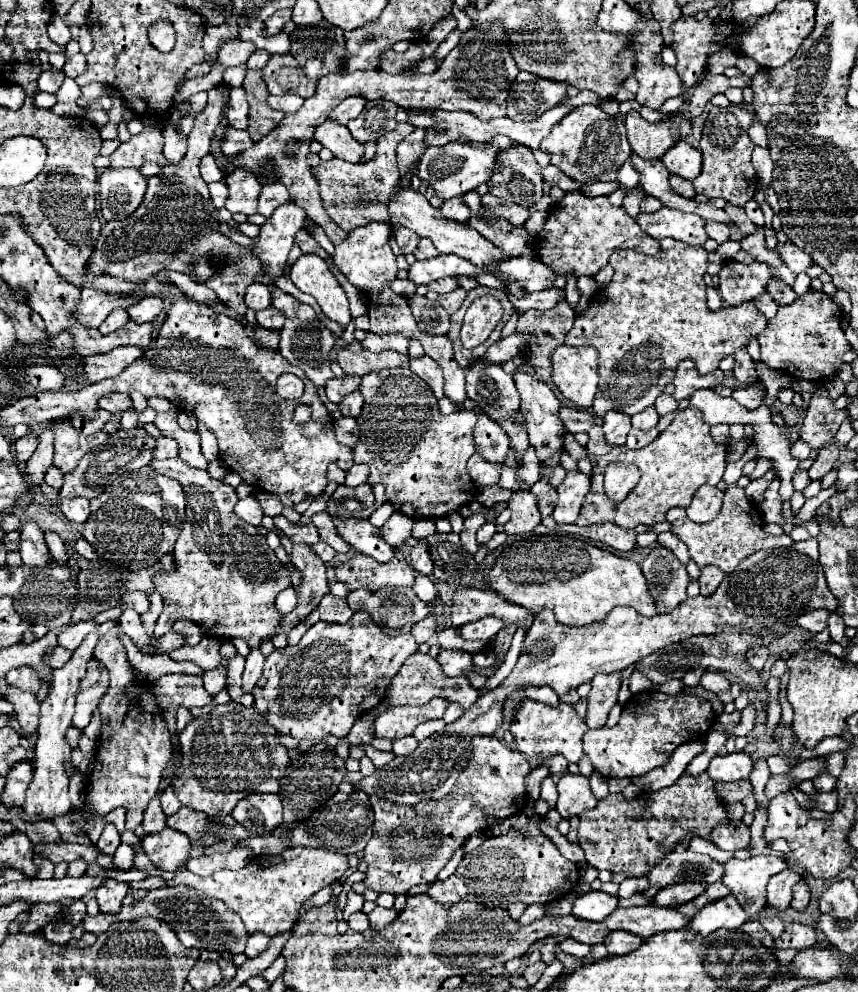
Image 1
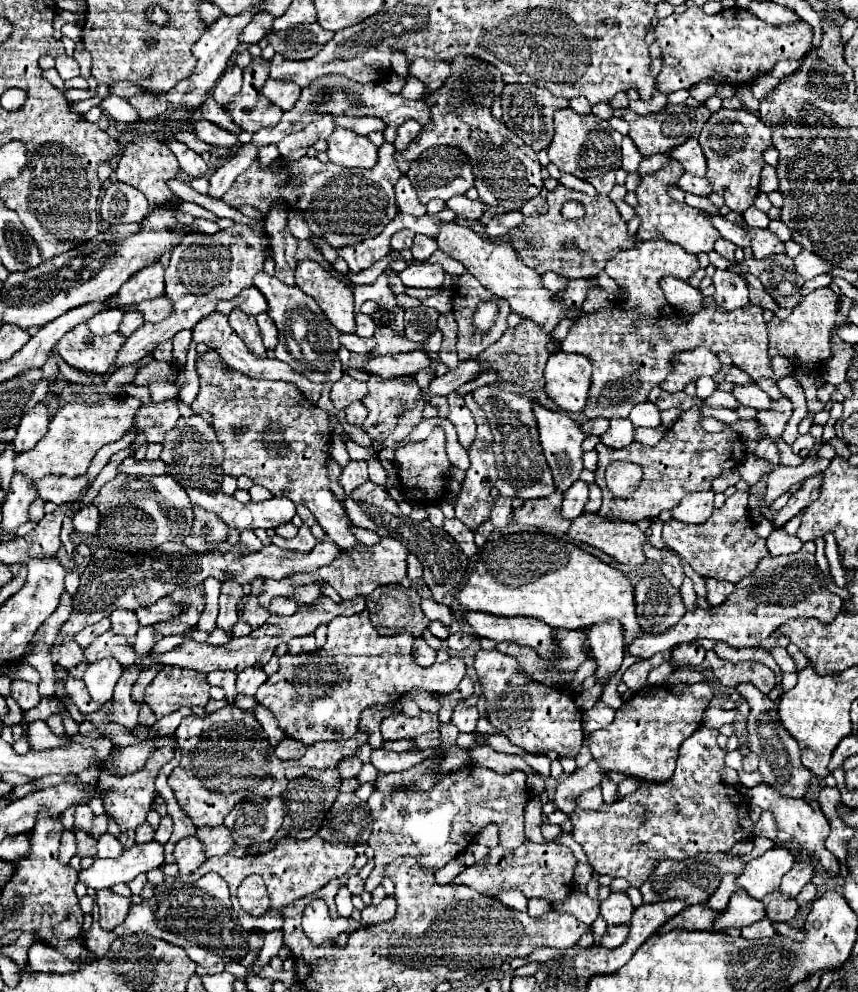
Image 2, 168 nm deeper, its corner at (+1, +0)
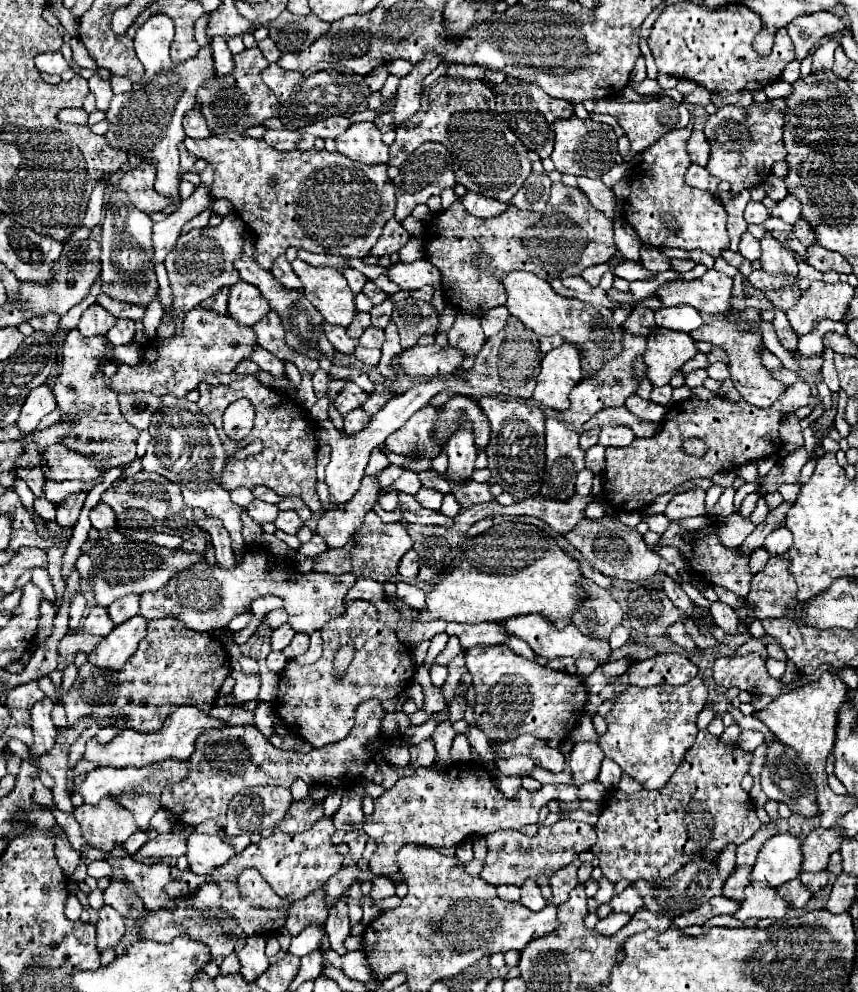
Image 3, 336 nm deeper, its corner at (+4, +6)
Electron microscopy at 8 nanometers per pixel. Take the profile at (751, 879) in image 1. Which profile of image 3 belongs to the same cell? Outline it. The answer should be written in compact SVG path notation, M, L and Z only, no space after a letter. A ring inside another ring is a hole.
M774 834L758 854L752 868L754 882L768 882L772 888L800 876L802 838L792 834Z

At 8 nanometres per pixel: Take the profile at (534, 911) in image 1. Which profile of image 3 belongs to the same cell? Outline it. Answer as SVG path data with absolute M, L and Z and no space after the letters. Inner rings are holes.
M526 880L526 882L520 886L520 890L522 890L520 902L522 902L526 908L538 912L538 910L542 910L542 908L546 906L546 900L544 900L544 896L540 894L540 888L538 888L538 884L536 884L534 880Z

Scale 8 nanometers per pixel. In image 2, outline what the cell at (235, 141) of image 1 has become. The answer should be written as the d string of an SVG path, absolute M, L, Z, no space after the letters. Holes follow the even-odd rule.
M203 118L195 122L195 134L199 136L199 140L203 140L219 150L229 150L231 146L235 146L239 142L239 138L233 132L227 132L227 130L219 128L217 124L203 120Z

